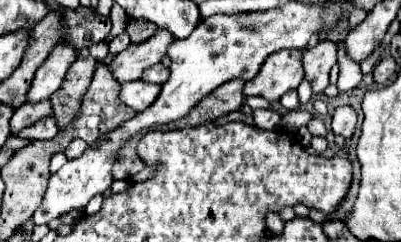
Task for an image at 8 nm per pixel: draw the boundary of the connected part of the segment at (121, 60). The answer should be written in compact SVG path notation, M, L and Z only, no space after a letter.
M156 30L156 34L146 42L130 44L124 52L114 56L114 60L110 62L110 70L114 78L120 84L138 80L146 68L150 68L152 64L158 64L162 56L166 56L166 48L172 40L174 36L170 32Z

